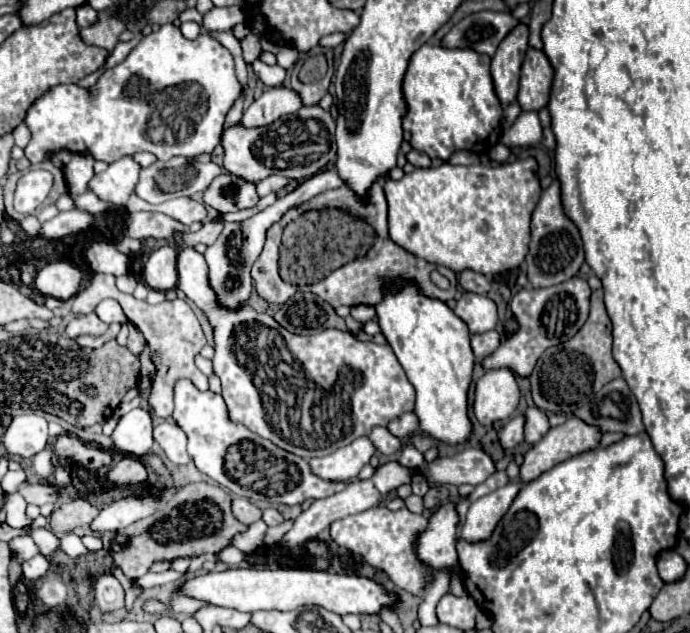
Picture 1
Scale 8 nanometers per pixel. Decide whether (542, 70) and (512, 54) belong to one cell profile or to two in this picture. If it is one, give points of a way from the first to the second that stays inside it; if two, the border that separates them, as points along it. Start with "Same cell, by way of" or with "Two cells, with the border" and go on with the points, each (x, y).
Two cells, with the border (517, 101), (517, 94), (519, 93), (520, 86), (521, 66), (524, 57), (526, 56), (527, 50), (530, 47)

